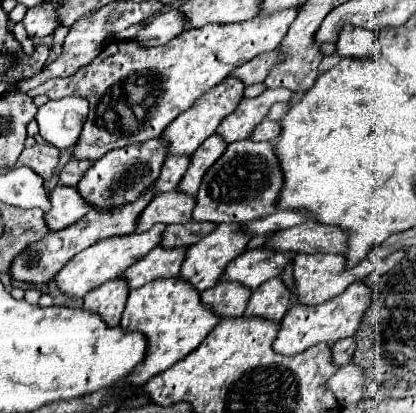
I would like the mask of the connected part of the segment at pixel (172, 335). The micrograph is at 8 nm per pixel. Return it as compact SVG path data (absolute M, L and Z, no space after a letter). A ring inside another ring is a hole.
M154 279L138 289L132 289L128 295L126 309L122 313L122 325L132 331L138 329L146 335L148 355L130 375L130 379L126 379L126 383L144 385L150 377L172 367L176 361L194 351L218 321L218 315L214 315L214 311L210 311L210 307L202 303L200 293L194 289L192 283L186 283L186 279Z

